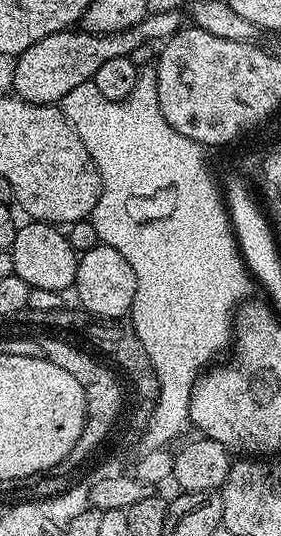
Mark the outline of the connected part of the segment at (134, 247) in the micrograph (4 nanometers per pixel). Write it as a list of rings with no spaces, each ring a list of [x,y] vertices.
[[[143,77],[139,86],[122,102],[113,102],[104,96],[100,96],[100,92],[94,87],[93,81],[88,81],[80,84],[80,88],[72,88],[72,92],[68,92],[68,96],[62,98],[60,109],[64,117],[72,124],[76,136],[80,136],[84,148],[88,148],[90,158],[94,161],[94,165],[97,166],[98,175],[102,181],[102,191],[96,200],[96,208],[92,208],[88,220],[92,224],[92,228],[96,228],[99,243],[116,248],[116,252],[120,252],[120,256],[124,256],[124,260],[128,260],[128,264],[132,264],[132,272],[136,272],[136,296],[132,300],[128,321],[131,328],[136,332],[136,336],[140,336],[140,344],[144,344],[144,352],[148,352],[148,356],[152,360],[152,368],[158,377],[158,399],[155,402],[155,410],[147,422],[147,428],[142,434],[140,446],[143,451],[161,450],[169,447],[171,445],[169,442],[173,438],[180,437],[185,432],[186,426],[188,430],[191,425],[190,390],[203,371],[215,361],[213,358],[217,354],[224,353],[223,355],[225,355],[231,349],[232,327],[236,311],[243,302],[251,297],[252,275],[247,270],[246,262],[242,258],[241,248],[234,236],[230,216],[227,213],[227,205],[223,199],[223,191],[217,181],[214,183],[214,178],[210,175],[209,168],[206,167],[207,151],[199,142],[193,142],[184,136],[180,136],[180,132],[176,132],[176,128],[172,128],[172,124],[168,124],[168,120],[164,120],[158,103],[157,77]]]

